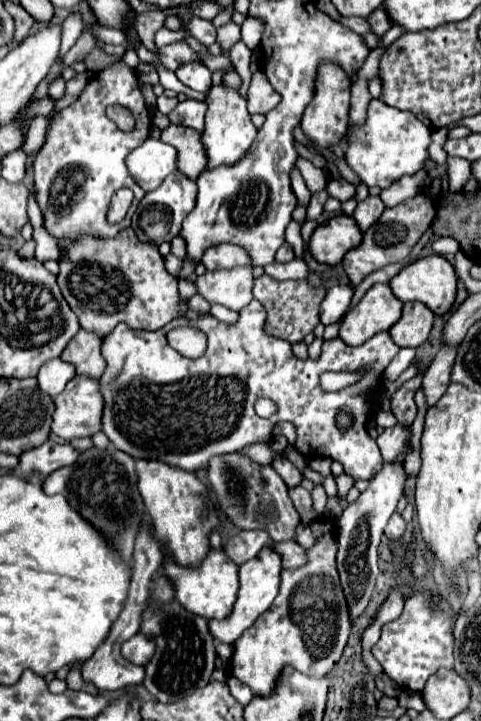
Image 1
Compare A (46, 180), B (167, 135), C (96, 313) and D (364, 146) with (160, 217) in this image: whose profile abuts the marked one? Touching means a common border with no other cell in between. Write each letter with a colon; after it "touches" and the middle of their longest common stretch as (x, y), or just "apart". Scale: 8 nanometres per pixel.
A: touches (136, 209)
B: touches (185, 175)
C: touches (140, 238)
D: apart

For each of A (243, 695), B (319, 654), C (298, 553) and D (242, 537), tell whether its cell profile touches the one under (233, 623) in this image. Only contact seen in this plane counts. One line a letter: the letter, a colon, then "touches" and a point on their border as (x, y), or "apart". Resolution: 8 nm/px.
A: apart
B: touches (263, 611)
C: touches (280, 555)
D: touches (254, 556)

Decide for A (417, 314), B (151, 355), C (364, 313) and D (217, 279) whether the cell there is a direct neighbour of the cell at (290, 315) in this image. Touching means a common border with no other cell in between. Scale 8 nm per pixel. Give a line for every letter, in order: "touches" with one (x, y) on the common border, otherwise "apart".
A: apart
B: touches (265, 321)
C: apart
D: touches (252, 289)

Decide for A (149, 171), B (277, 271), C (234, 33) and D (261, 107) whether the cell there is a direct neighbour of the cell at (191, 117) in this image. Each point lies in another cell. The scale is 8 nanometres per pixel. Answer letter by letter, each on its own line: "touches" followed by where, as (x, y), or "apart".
A: apart
B: apart
C: apart
D: apart

